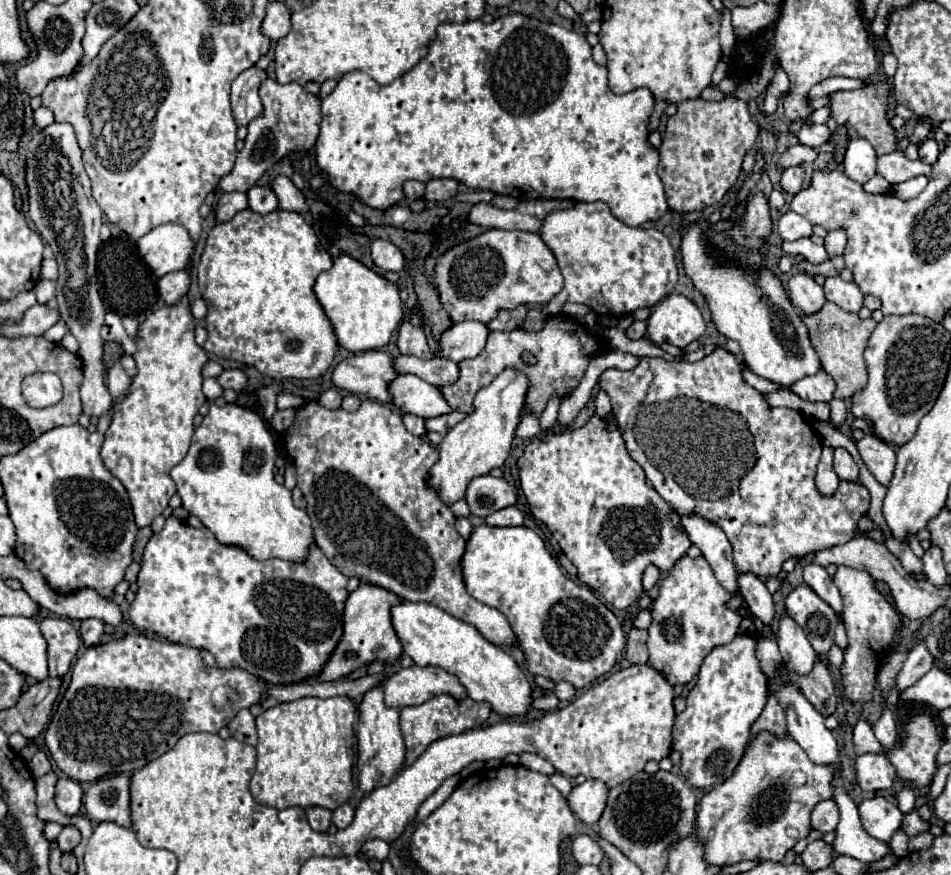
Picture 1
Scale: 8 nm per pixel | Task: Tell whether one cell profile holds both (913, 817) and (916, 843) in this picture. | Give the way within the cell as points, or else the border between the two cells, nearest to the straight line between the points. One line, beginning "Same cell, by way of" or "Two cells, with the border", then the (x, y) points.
Two cells, with the border (910, 838), (915, 835), (920, 835), (925, 831), (929, 831)

